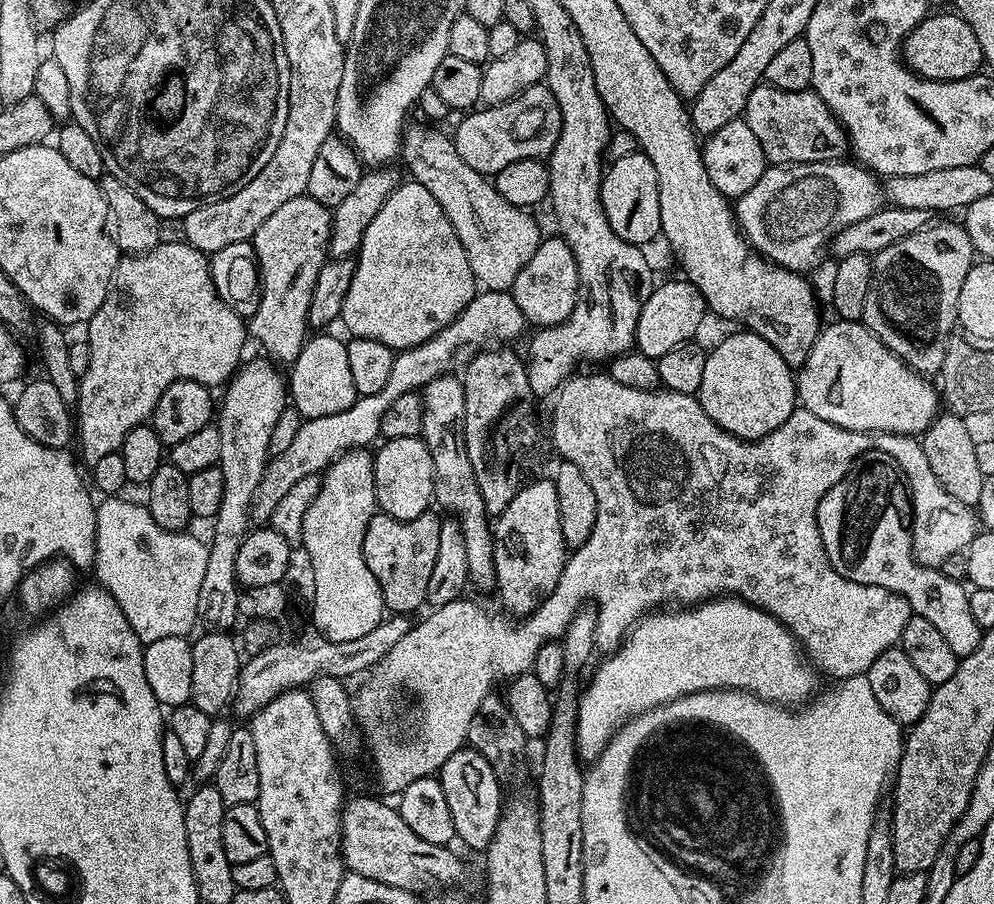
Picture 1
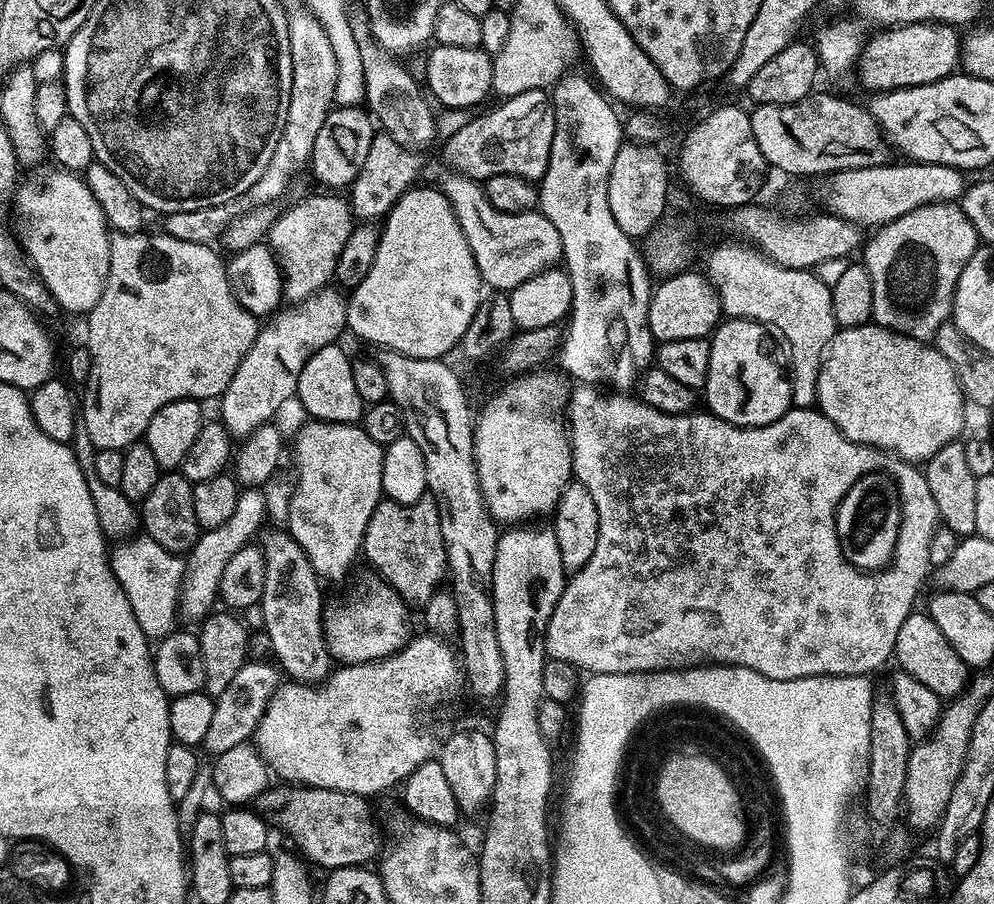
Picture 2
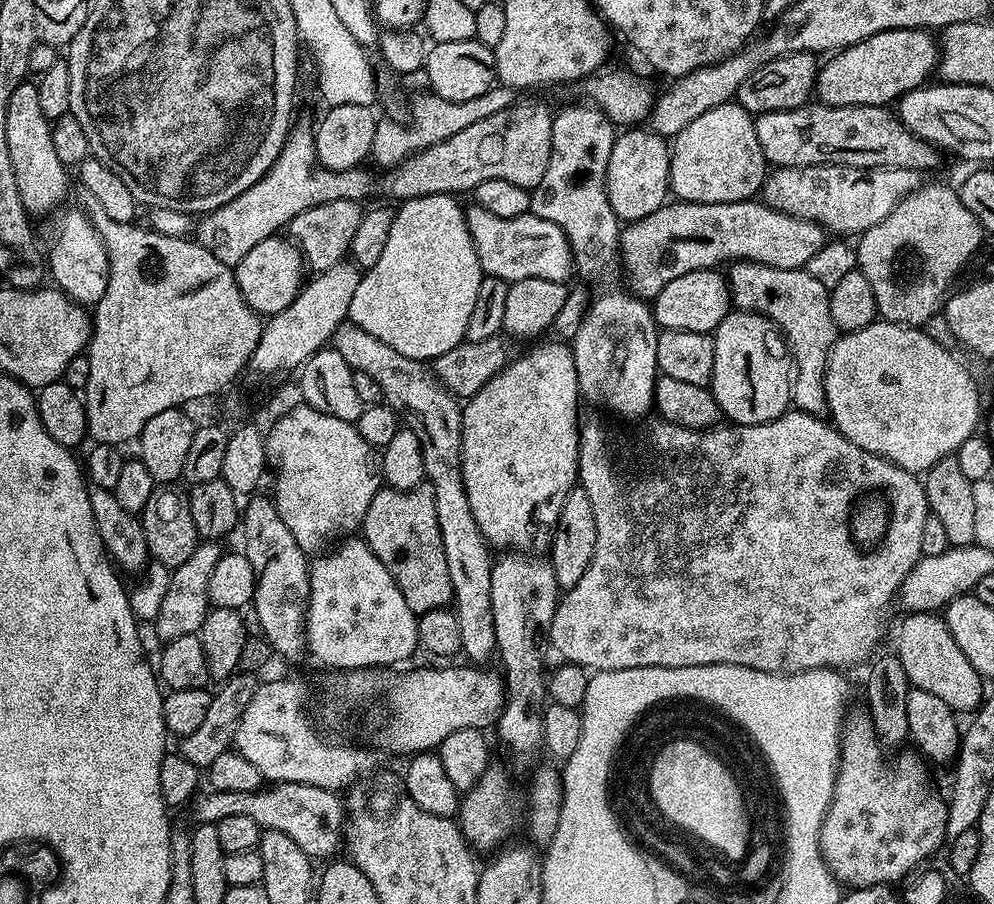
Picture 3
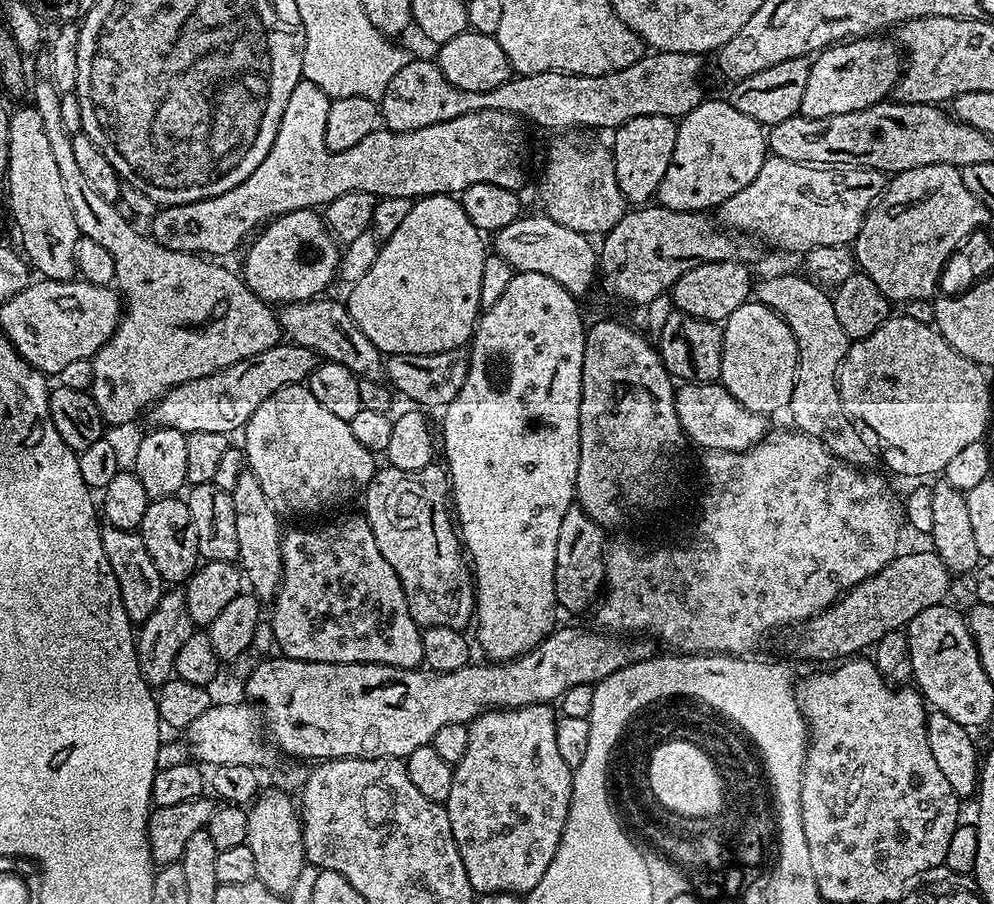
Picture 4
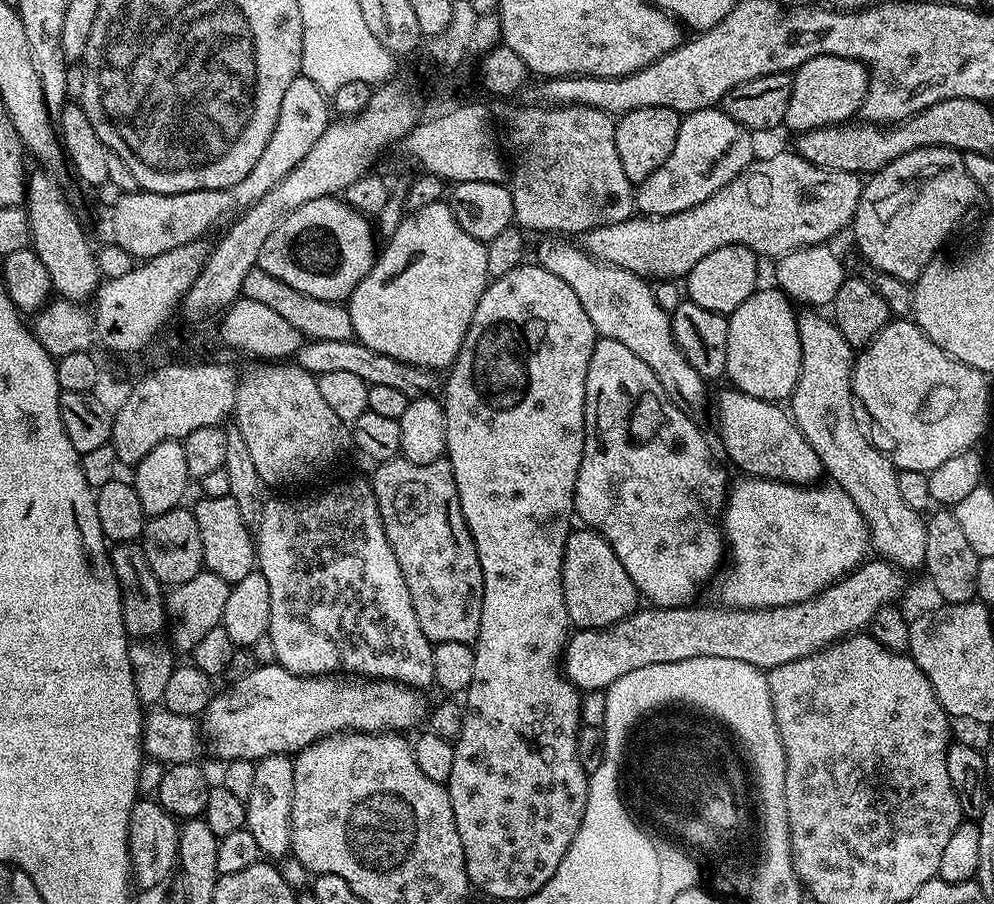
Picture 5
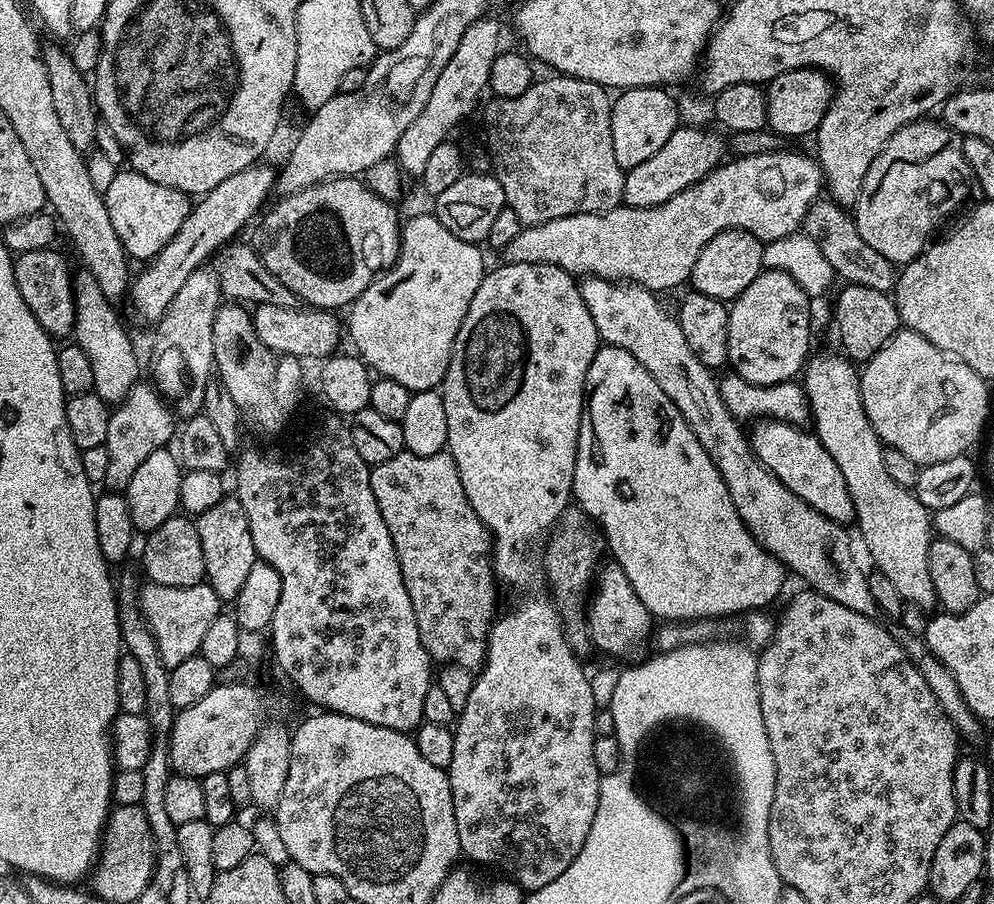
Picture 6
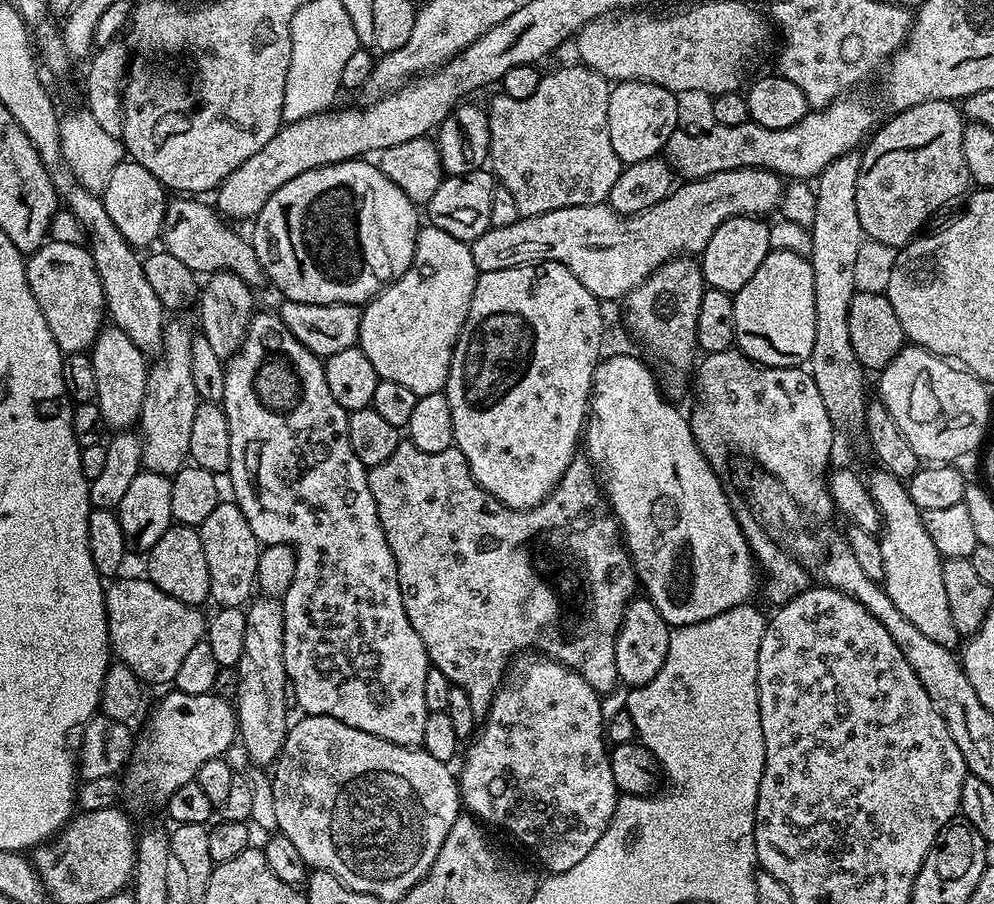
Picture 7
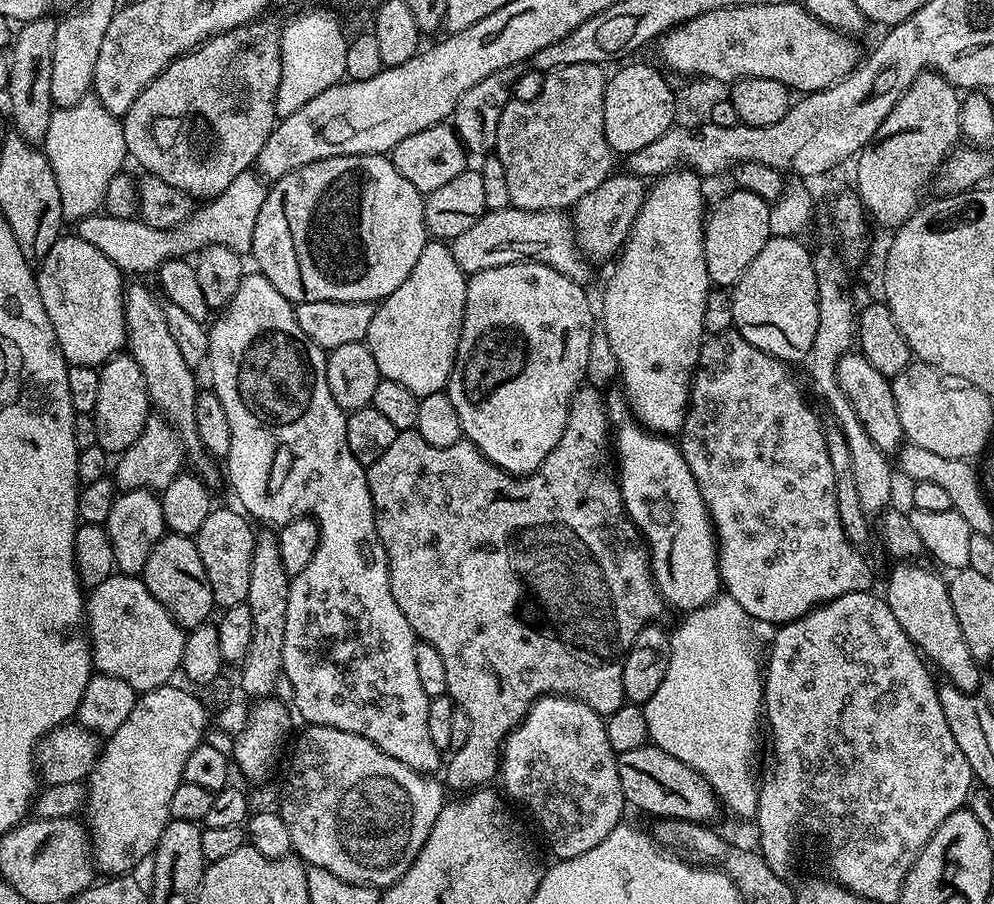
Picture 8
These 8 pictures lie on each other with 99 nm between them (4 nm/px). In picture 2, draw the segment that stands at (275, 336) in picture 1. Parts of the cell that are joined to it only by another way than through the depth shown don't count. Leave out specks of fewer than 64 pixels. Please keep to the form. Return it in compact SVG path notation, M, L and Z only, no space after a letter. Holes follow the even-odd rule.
M340 194L324 195L328 196L308 196L271 221L266 243L280 266L285 301L301 302L329 287L336 274L338 254L342 254L342 246L352 233L354 217L349 201Z

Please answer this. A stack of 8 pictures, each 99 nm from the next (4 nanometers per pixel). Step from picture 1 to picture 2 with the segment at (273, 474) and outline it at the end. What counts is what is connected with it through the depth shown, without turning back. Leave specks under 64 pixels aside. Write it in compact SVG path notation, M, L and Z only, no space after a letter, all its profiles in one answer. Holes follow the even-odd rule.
M245 487L240 493L238 503L234 506L234 514L230 514L229 520L222 522L222 526L201 531L195 546L192 547L191 552L187 553L184 565L184 580L181 584L179 599L179 609L183 615L203 618L213 611L212 603L217 603L222 570L226 570L226 562L230 562L230 558L234 558L238 550L242 550L247 544L257 539L258 533L265 527L263 524L266 524L267 515L268 503L263 491L260 488Z

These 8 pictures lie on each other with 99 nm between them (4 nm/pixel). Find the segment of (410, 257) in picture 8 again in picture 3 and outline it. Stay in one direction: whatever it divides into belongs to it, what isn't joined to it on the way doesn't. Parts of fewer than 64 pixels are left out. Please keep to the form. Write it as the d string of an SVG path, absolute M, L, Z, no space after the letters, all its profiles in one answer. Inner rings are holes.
M280 234L258 242L258 246L254 246L254 250L250 250L250 254L242 258L242 262L234 265L234 271L242 298L264 318L277 316L282 310L286 310L286 306L294 302L306 280L306 265L299 248L291 239Z

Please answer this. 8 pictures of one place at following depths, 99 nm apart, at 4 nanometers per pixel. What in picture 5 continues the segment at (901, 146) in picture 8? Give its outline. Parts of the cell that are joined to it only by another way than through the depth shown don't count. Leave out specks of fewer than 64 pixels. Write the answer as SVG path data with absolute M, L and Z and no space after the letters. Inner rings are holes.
M926 146L894 158L880 172L871 173L860 189L860 201L856 216L852 219L850 232L856 235L856 244L868 264L877 273L892 275L907 282L915 282L922 270L937 259L940 247L948 240L948 235L956 228L956 223L968 212L968 207L978 200L978 189L974 178L966 170L963 155L955 148L946 146Z

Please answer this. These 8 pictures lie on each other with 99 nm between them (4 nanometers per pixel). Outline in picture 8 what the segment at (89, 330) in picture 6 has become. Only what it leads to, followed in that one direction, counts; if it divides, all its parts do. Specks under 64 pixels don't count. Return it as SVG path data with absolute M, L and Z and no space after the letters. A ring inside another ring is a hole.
M131 354L113 356L101 364L98 371L98 406L91 413L96 427L96 443L109 454L119 454L138 442L138 434L142 434L142 426L146 426L150 415L148 383L142 378L142 370Z

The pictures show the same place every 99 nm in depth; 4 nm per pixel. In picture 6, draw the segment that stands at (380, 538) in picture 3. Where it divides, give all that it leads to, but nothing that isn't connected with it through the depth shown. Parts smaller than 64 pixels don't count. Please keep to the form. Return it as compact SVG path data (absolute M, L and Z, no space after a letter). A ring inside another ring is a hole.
M402 451L390 462L382 462L372 468L370 474L370 490L374 490L374 502L378 502L378 510L382 510L382 522L386 522L386 530L390 530L390 538L394 542L394 550L398 554L398 566L402 570L402 582L406 586L406 594L410 594L410 606L414 606L414 618L418 622L418 634L422 638L422 646L428 651L437 665L457 664L476 670L483 665L484 656L488 653L488 632L492 628L492 621L498 615L496 608L496 588L498 581L492 570L492 533L488 527L474 514L474 506L466 498L466 490L462 490L462 478L458 478L458 466L448 451L419 456L410 451Z

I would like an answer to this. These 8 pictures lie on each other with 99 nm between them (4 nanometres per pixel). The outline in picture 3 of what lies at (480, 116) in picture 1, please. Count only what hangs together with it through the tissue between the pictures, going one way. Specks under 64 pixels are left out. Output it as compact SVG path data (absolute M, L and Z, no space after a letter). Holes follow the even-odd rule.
M524 100L521 104L520 101L514 102L506 110L498 110L498 114L490 114L490 118L482 118L482 122L474 122L474 126L466 126L466 130L458 130L458 134L412 153L401 164L385 171L384 192L388 196L393 196L396 202L403 202L419 196L443 192L471 193L482 182L490 182L490 178L502 178L506 182L514 182L514 186L534 189L542 182L542 174L546 174L546 166L550 162L553 115L553 109L548 109L540 100Z

